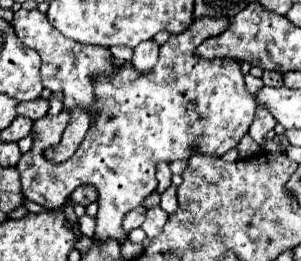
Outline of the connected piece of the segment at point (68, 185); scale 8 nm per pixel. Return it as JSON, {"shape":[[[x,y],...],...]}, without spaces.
{"shape":[[[227,17],[195,19],[189,29],[181,35],[171,35],[159,49],[159,63],[149,75],[135,73],[133,65],[127,63],[117,67],[113,77],[97,77],[97,101],[91,109],[93,123],[69,161],[53,163],[43,153],[47,147],[57,145],[69,121],[67,111],[33,123],[33,147],[17,163],[23,195],[33,203],[55,209],[65,203],[75,187],[93,185],[99,193],[93,241],[97,245],[109,239],[125,241],[123,217],[155,191],[155,165],[159,161],[185,159],[193,149],[207,155],[223,155],[241,141],[253,123],[257,101],[245,89],[240,63],[231,58],[205,61],[193,57],[199,43],[223,33],[229,25],[231,19]]]}

